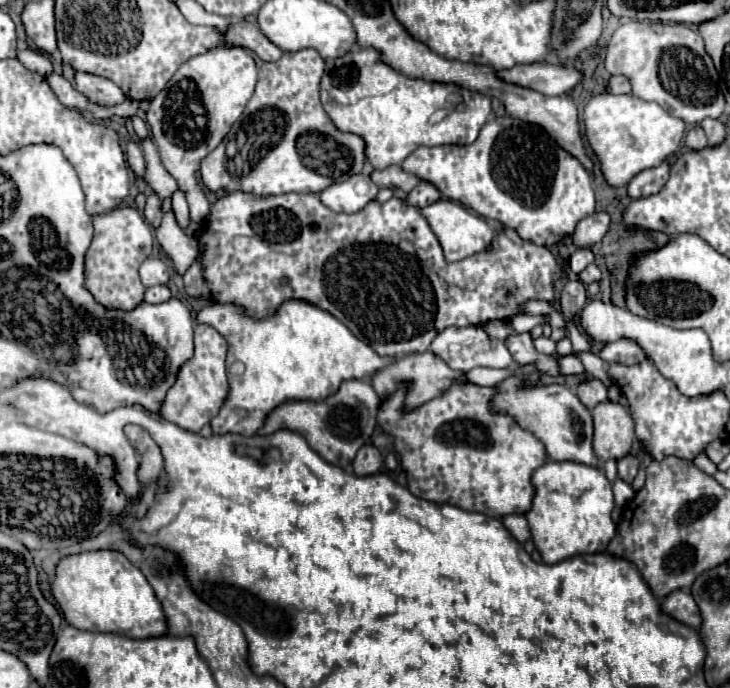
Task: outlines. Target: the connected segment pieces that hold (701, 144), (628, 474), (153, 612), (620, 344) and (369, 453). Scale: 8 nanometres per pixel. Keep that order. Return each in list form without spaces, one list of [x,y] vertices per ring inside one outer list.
[[[691,126],[689,132],[687,132],[687,138],[685,138],[685,144],[687,144],[687,148],[691,148],[691,150],[701,150],[701,148],[705,148],[705,146],[707,146],[707,136],[705,136],[703,128],[701,128],[701,126]]]
[[[627,454],[617,460],[617,468],[619,468],[619,478],[631,484],[633,478],[637,476],[637,470],[639,470],[639,458],[633,454]]]
[[[83,550],[61,558],[55,566],[51,594],[59,602],[65,620],[91,632],[113,632],[129,638],[153,638],[167,634],[165,616],[147,578],[119,550]]]
[[[621,338],[617,342],[607,344],[601,354],[599,354],[605,362],[623,362],[623,364],[633,364],[633,362],[641,362],[645,358],[643,348],[629,338]]]
[[[365,444],[353,460],[353,470],[357,476],[377,474],[381,470],[381,466],[383,466],[383,456],[379,454],[379,450],[373,444]]]

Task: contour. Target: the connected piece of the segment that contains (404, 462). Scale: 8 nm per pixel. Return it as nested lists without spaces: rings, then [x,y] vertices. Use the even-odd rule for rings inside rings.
[[[401,382],[399,388],[381,402],[377,410],[377,424],[383,432],[395,438],[395,452],[401,458],[401,468],[407,474],[411,494],[435,504],[451,504],[463,510],[481,512],[491,518],[529,512],[535,498],[533,472],[547,462],[547,452],[543,442],[539,442],[539,438],[535,438],[531,432],[523,430],[515,418],[491,408],[497,388],[455,382],[449,386],[449,390],[413,410],[405,408],[407,388],[409,386]]]

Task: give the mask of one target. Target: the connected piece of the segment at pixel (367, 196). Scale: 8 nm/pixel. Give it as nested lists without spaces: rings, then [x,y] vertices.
[[[355,174],[347,182],[325,188],[319,194],[319,198],[327,208],[335,212],[351,214],[351,212],[363,210],[363,206],[375,200],[377,192],[379,192],[379,186],[375,186],[367,174]]]

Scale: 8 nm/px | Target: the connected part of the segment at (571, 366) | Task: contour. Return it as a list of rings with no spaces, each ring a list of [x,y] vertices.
[[[569,354],[569,356],[561,356],[559,360],[559,368],[563,374],[585,374],[585,368],[579,360],[577,354]]]

